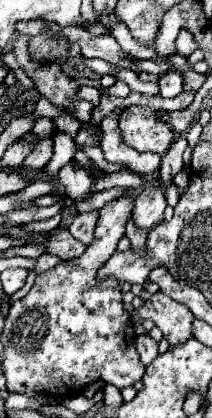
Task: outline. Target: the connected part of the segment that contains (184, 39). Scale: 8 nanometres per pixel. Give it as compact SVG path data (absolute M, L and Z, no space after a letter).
M180 32L176 48L178 48L178 52L180 52L182 56L190 56L190 54L196 50L196 48L194 48L194 38L190 36L190 32Z

